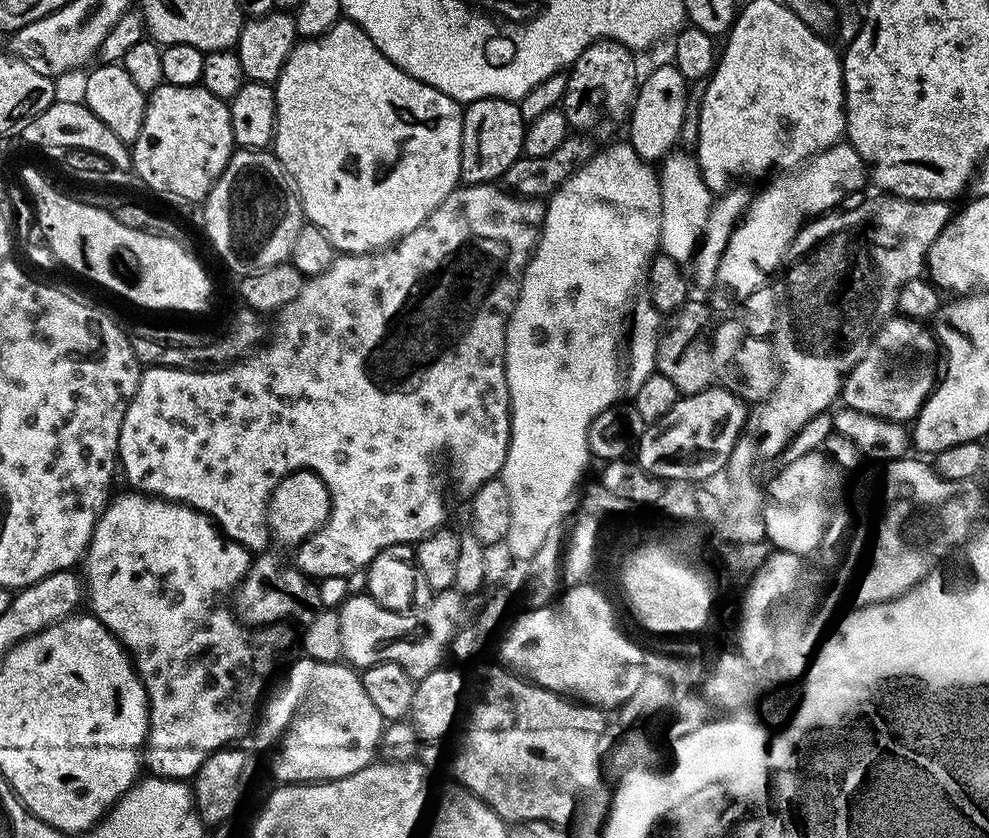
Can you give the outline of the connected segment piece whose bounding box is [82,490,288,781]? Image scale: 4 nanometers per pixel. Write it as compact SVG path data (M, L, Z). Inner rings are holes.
M128 490L125 496L113 495L108 504L96 519L96 525L92 531L92 537L87 549L82 556L82 583L86 589L86 604L89 604L91 615L97 616L104 625L120 641L124 651L132 658L132 664L140 680L144 683L144 692L148 696L148 730L146 733L146 747L142 752L142 760L153 777L161 780L187 781L195 777L196 771L219 748L231 745L239 736L249 735L254 721L258 716L258 705L265 695L264 683L272 676L276 668L276 659L280 651L287 646L288 640L279 631L279 627L272 626L267 629L268 644L263 644L255 636L251 627L245 626L240 617L236 615L230 597L235 593L240 581L248 572L254 559L253 553L248 553L241 541L226 538L207 520L205 513L198 508L190 508L186 504L173 502L147 494L141 494L135 490Z

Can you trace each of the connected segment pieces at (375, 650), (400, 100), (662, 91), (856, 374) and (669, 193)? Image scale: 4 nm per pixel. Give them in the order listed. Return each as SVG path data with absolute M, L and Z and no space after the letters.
M441 591L435 598L437 600L433 604L426 605L417 616L408 616L410 614L407 611L387 609L386 606L380 605L369 594L362 594L362 596L347 595L338 608L338 613L340 613L338 623L342 634L342 650L344 651L343 659L357 670L365 670L374 667L375 664L396 663L414 681L424 680L426 674L430 674L430 670L441 667L445 663L444 651L447 650L448 643L453 643L454 637L462 624L460 622L460 611L464 608L465 597L459 591Z
M340 18L332 25L327 32L316 36L312 39L301 39L297 43L296 47L292 49L291 54L286 58L286 62L282 66L280 71L280 77L276 79L274 85L274 91L276 94L276 134L274 137L274 155L280 161L281 167L285 173L290 177L291 183L294 185L295 191L298 193L298 204L304 207L307 223L316 224L323 230L325 234L330 238L330 242L336 247L337 253L340 254L371 254L377 250L383 250L393 244L396 241L401 240L406 234L410 234L414 230L418 230L418 226L422 226L427 222L430 213L435 210L440 204L444 203L444 199L450 195L452 191L461 183L460 179L460 143L462 142L462 122L464 121L464 113L461 105L457 104L455 100L452 100L446 94L441 92L433 92L431 90L420 90L424 92L404 92L410 85L410 77L407 76L404 71L394 66L394 62L390 62L378 49L374 46L374 42L364 32L364 29L358 25L353 24L351 20L347 18Z
M667 62L656 68L648 77L639 81L636 98L627 117L627 139L632 149L641 159L649 162L660 162L669 155L672 143L680 136L680 127L684 124L684 111L688 108L689 81L684 79L676 69L675 63Z
M897 314L886 322L885 328L866 350L866 354L845 376L843 407L899 422L912 422L919 416L924 404L920 401L920 396L928 399L924 388L929 388L928 379L934 376L932 355L935 352L937 355L938 343L935 336L928 340L933 334L931 327L927 332L920 332L920 328L916 328L916 319L910 324L904 324L906 319L907 316Z
M668 158L659 165L660 199L660 248L670 260L687 262L695 254L698 245L705 239L708 217L712 215L714 193L708 189L704 175L695 159L672 160Z

